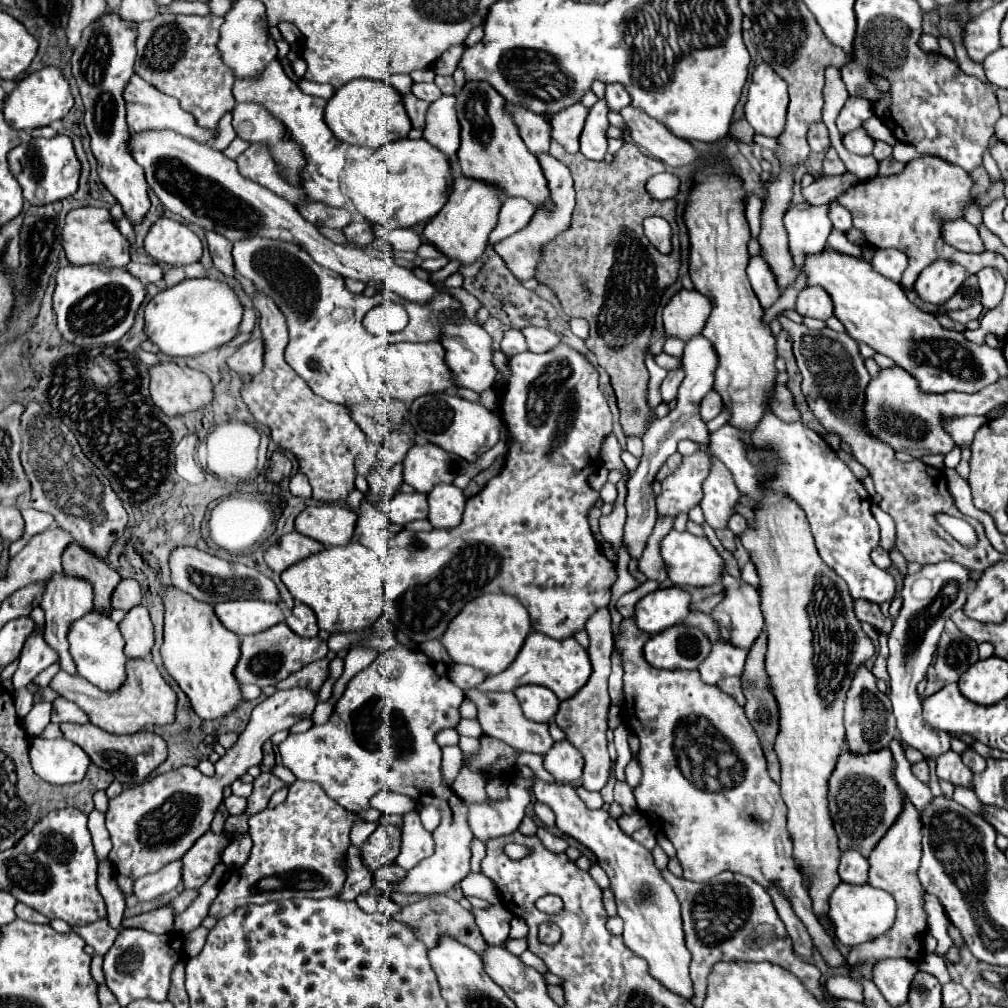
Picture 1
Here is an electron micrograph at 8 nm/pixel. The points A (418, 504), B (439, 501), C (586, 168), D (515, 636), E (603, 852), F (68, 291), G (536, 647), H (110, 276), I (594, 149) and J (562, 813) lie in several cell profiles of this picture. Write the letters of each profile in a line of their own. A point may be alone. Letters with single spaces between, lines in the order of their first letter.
A
B
C
D
E J
F H
G
I

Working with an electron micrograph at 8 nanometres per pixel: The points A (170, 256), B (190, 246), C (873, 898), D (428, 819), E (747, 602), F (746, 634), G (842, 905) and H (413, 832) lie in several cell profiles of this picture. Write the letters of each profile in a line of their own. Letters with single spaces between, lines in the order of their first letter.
A B
C G
D
E F
H

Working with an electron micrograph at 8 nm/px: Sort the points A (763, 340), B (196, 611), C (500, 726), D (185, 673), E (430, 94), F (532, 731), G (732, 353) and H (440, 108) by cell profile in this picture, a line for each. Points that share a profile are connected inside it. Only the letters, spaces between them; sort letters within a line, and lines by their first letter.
A G
B D
C F
E
H

